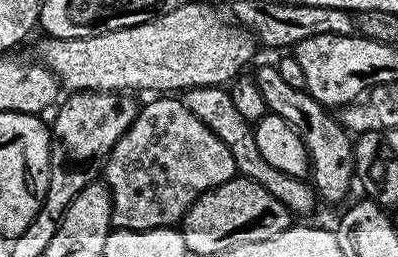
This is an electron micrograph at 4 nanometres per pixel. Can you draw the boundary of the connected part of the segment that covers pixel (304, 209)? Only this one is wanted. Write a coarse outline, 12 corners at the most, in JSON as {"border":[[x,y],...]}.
{"border":[[222,85],[182,91],[183,107],[229,148],[242,177],[292,215],[313,213],[314,189],[257,152],[252,123]]}

